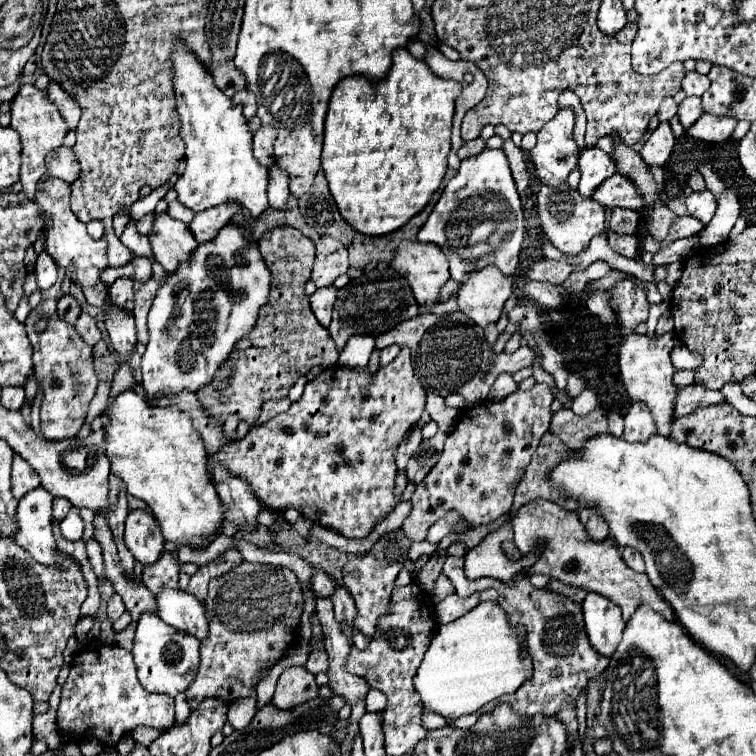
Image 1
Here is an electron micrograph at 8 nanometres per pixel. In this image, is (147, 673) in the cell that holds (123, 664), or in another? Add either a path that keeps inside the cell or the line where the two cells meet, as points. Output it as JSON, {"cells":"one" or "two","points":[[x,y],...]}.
{"cells":"two","points":[[132,651],[136,664],[137,678],[143,685],[143,688],[147,692],[167,695],[174,699]]}

